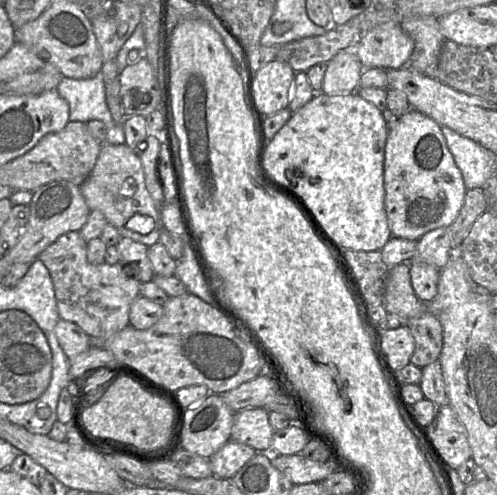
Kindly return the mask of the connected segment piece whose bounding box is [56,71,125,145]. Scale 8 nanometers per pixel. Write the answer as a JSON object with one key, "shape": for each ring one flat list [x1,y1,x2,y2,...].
{"shape":[[101,71,88,79,63,77,56,90,69,104,69,121,102,121,107,128,105,142,114,145,125,144,123,125,113,121,106,102,105,83]]}

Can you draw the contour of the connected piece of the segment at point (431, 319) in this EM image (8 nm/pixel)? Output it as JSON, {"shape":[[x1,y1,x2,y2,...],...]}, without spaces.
{"shape":[[425,312,404,324,409,327,415,340,410,363,423,368,438,360,443,346,443,327,438,318]]}

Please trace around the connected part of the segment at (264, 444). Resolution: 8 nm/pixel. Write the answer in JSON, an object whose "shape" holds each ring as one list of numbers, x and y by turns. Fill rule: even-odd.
{"shape":[[264,407,235,411,231,440,246,444,258,453,270,453,274,432]]}

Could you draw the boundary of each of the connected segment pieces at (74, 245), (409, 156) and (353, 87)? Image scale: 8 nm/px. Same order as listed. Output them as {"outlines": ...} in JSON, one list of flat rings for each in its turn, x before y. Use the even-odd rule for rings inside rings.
{"outlines":[[[71,231,61,235,40,253,38,259,44,263,50,273,60,319,75,323,88,336,97,339,107,339,129,325,130,306,133,300,140,295,140,281,135,279,131,271,127,271,120,262,113,265,89,263,87,242,80,231]],[[411,108,408,112,398,118,397,123,393,129,388,130,384,149,384,208,392,237,418,241,424,234,432,230,442,227,449,227,457,218,463,205,466,188,464,186,462,173,454,163,454,158,447,147,446,140,440,128,441,126,433,119]],[[353,49,340,51,327,63,321,92,327,95,356,92,363,70]]]}

